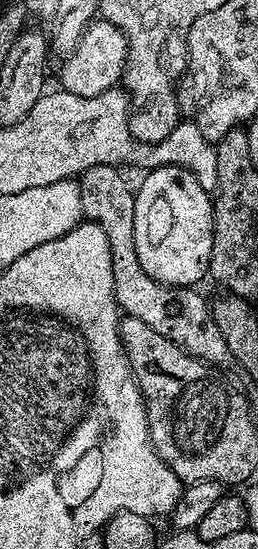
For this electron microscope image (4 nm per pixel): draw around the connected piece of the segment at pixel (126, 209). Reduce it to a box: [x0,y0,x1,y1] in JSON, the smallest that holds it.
[79,164,231,366]

